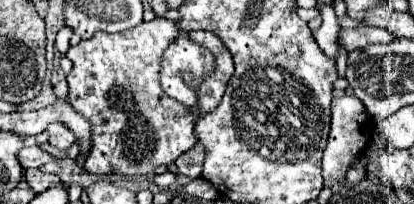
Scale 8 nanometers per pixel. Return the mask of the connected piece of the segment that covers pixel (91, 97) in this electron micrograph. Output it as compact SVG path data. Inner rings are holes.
M154 18L152 22L142 22L138 28L120 32L120 34L108 34L108 32L96 32L90 40L82 40L76 46L70 46L68 54L70 60L74 62L72 72L66 76L68 80L68 96L70 104L76 108L76 112L84 114L92 122L92 150L90 156L84 164L84 170L90 174L150 174L158 166L170 166L178 156L194 148L198 142L194 136L194 124L198 122L200 116L212 112L226 90L226 84L230 76L234 74L234 64L230 52L224 48L220 38L212 32L188 32L188 36L210 48L210 52L216 56L216 72L203 78L201 82L195 80L188 73L184 73L182 78L187 84L196 90L198 94L198 106L186 108L178 100L170 98L162 86L160 86L160 62L162 54L168 48L170 42L178 38L180 30L172 20L166 18Z

